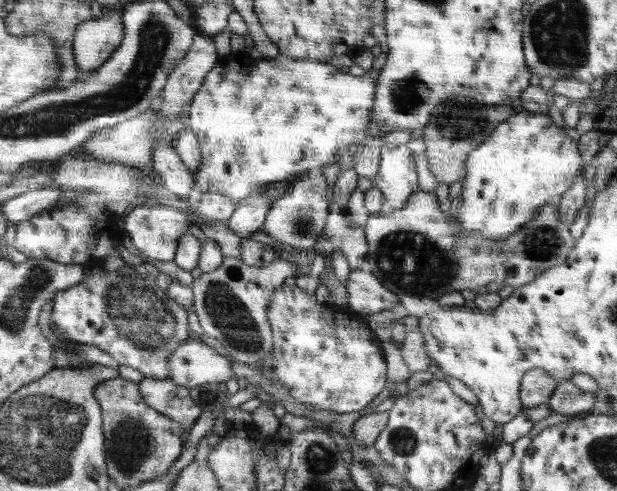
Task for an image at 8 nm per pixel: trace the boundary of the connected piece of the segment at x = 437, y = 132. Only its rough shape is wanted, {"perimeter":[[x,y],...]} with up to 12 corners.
{"perimeter":[[447,97],[422,138],[437,182],[462,181],[467,157],[511,105]]}

